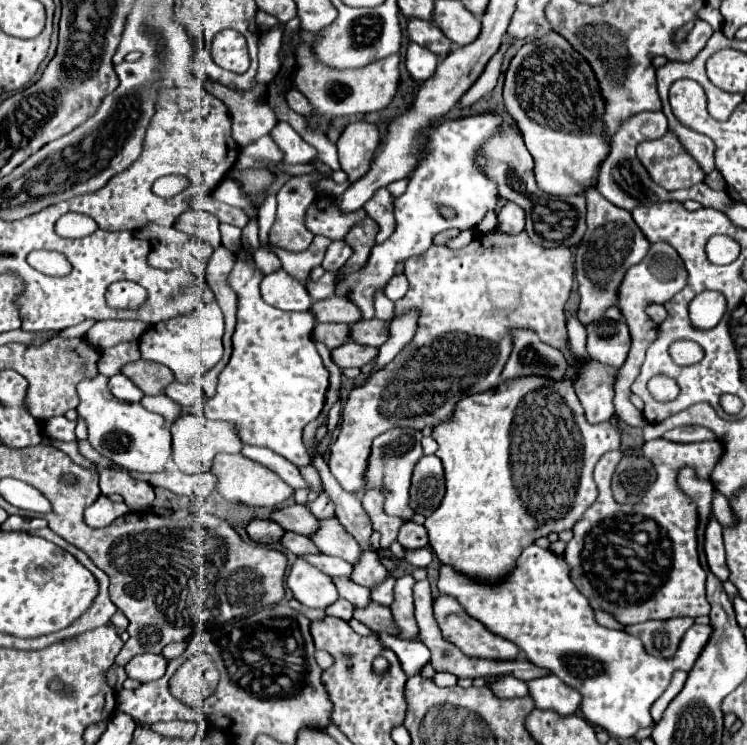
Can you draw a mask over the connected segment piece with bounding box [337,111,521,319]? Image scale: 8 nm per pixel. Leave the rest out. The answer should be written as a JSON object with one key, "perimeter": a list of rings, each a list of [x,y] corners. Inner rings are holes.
{"perimeter":[[[505,111],[479,113],[479,115],[459,117],[459,119],[445,119],[437,125],[421,131],[421,137],[425,141],[423,151],[421,151],[423,159],[407,175],[407,179],[409,179],[407,191],[395,199],[395,219],[397,219],[395,233],[383,245],[373,247],[365,269],[349,275],[337,287],[337,295],[351,299],[361,309],[363,319],[375,317],[373,295],[381,287],[385,287],[385,283],[391,279],[393,269],[399,261],[405,261],[413,255],[425,253],[431,247],[433,235],[437,235],[445,229],[451,229],[451,227],[457,227],[463,231],[475,229],[483,221],[487,211],[497,209],[499,193],[497,193],[495,181],[489,179],[483,173],[483,169],[475,163],[475,155],[483,147],[483,143],[503,127],[509,127],[511,131],[521,133],[519,127],[515,127],[515,119],[511,119]],[[439,205],[455,207],[457,217],[443,219],[437,211]]]}

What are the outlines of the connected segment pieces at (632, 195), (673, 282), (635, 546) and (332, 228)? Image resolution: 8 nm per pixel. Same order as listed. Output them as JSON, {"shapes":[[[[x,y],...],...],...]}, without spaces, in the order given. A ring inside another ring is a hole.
{"shapes":[[[[643,111],[639,115],[631,115],[627,119],[623,119],[623,123],[619,123],[613,139],[611,139],[611,153],[609,157],[603,161],[601,165],[601,173],[599,173],[599,193],[605,195],[605,199],[609,199],[613,205],[621,207],[621,209],[635,209],[637,205],[655,205],[661,201],[687,201],[687,199],[695,199],[701,201],[701,183],[691,187],[691,189],[681,189],[681,191],[667,191],[663,187],[659,187],[655,181],[649,183],[649,173],[645,171],[645,167],[639,163],[637,155],[635,155],[635,147],[637,143],[645,141],[645,139],[655,139],[659,135],[663,135],[667,131],[667,119],[661,111]]],[[[653,243],[647,257],[627,271],[627,275],[625,275],[625,279],[623,279],[621,287],[619,287],[619,303],[617,303],[617,307],[625,315],[625,323],[631,329],[630,334],[633,337],[633,345],[630,347],[627,361],[623,363],[621,371],[619,371],[619,379],[615,383],[615,417],[619,421],[627,423],[627,425],[647,425],[641,411],[637,411],[635,405],[629,401],[631,383],[637,379],[641,363],[645,359],[645,351],[653,343],[653,339],[657,335],[657,325],[649,319],[645,309],[651,303],[667,303],[685,285],[687,285],[687,269],[685,269],[683,259],[679,257],[679,253],[667,243]]],[[[653,439],[640,449],[627,451],[609,451],[605,453],[595,466],[595,483],[599,495],[579,523],[573,527],[573,539],[567,543],[565,561],[571,569],[571,581],[575,587],[589,599],[593,609],[603,609],[611,613],[623,625],[635,625],[649,619],[671,619],[671,617],[701,617],[709,615],[709,603],[705,597],[705,571],[699,565],[697,553],[697,525],[699,511],[697,506],[677,485],[677,473],[683,467],[695,469],[699,479],[711,479],[711,471],[715,463],[723,455],[723,445],[719,441],[703,441],[703,443],[675,443],[667,439]],[[627,455],[643,455],[651,459],[657,471],[655,485],[647,491],[645,497],[635,505],[619,505],[615,501],[611,489],[611,480],[621,457]]],[[[319,199],[307,211],[307,227],[311,233],[319,233],[329,237],[331,241],[343,239],[347,231],[365,217],[367,213],[355,211],[349,215],[339,213],[339,199]]]]}

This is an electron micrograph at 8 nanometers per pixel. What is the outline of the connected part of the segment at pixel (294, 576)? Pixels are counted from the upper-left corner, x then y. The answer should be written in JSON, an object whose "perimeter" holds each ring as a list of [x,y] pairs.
{"perimeter":[[[303,557],[295,559],[287,575],[287,585],[293,591],[295,599],[305,607],[325,609],[327,605],[335,603],[339,597],[331,577],[327,577],[323,571],[307,563]]]}

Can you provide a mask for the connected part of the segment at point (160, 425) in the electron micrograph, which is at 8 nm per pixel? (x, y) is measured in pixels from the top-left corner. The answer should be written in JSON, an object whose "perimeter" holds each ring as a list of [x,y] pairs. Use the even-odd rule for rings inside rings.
{"perimeter":[[[103,375],[83,379],[77,385],[77,393],[81,399],[77,413],[85,419],[87,441],[97,453],[117,465],[141,473],[161,473],[165,469],[165,463],[171,455],[171,435],[161,415],[143,409],[139,403],[127,403],[113,397],[107,387],[107,377]]]}

